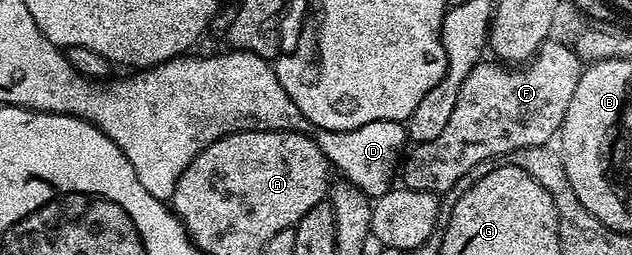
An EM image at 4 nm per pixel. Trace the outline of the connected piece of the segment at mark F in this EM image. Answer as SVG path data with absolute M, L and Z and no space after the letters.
M551 38L521 66L493 63L483 62L470 71L460 86L456 110L452 110L443 132L432 142L417 145L415 152L405 157L400 172L405 187L444 194L456 186L472 166L497 161L512 150L549 145L553 141L550 139L559 135L584 67L573 47Z

